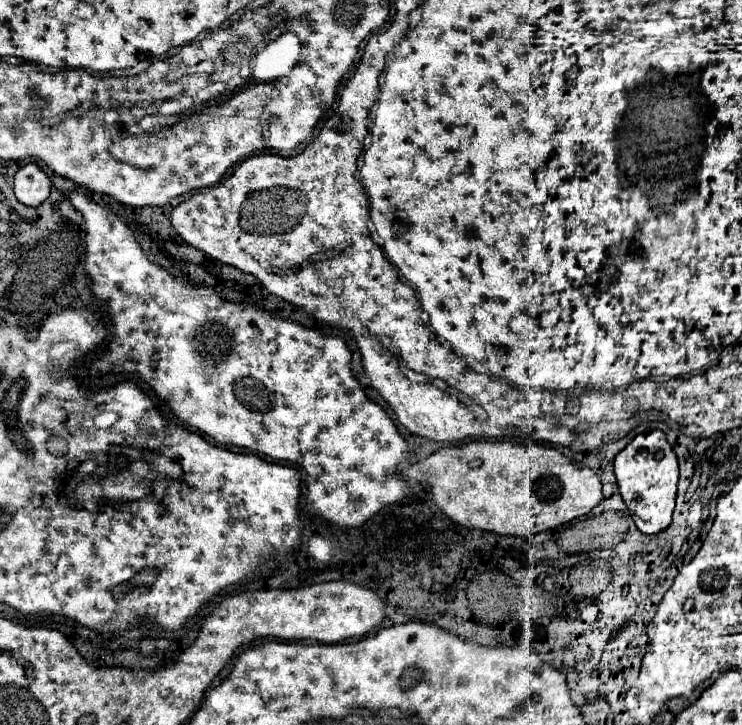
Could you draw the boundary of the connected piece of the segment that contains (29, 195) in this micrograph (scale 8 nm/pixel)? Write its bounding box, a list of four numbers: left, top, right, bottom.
[14,162,50,206]

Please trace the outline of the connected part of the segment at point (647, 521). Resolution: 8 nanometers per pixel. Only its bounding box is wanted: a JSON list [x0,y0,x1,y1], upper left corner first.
[614,430,678,534]

